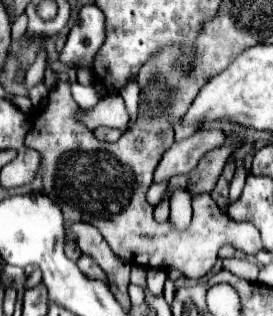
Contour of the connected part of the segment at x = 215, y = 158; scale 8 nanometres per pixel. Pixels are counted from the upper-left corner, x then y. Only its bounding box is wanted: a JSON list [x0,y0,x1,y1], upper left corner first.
[162,142,238,200]

